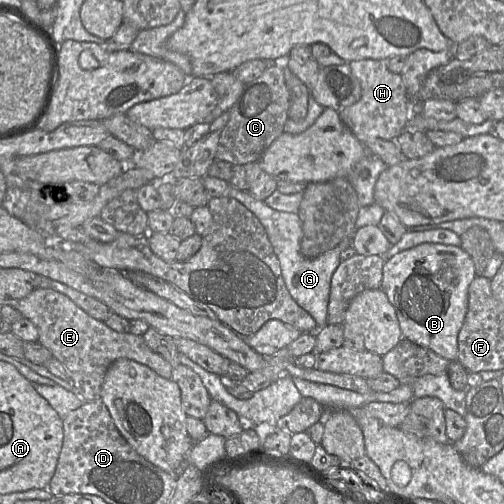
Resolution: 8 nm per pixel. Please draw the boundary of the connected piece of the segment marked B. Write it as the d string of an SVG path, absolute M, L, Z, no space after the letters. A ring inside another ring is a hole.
M421 243L385 261L381 289L395 308L404 338L455 361L458 334L468 310L468 290L475 277L474 262L461 247Z

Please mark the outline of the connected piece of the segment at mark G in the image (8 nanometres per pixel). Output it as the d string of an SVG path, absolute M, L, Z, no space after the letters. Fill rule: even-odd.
M229 185L229 196L246 206L259 219L277 255L282 276L292 298L315 319L318 327L327 324L328 303L332 275L341 263L341 252L352 245L351 238L345 238L337 247L314 259L305 258L300 249L302 238L301 221L297 213L283 212L269 207L264 201L255 199L248 191Z

